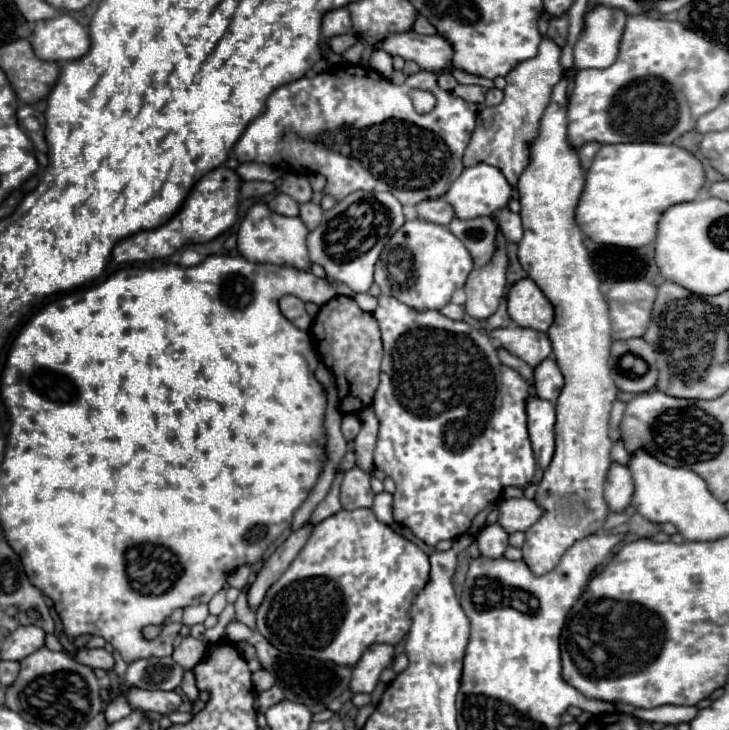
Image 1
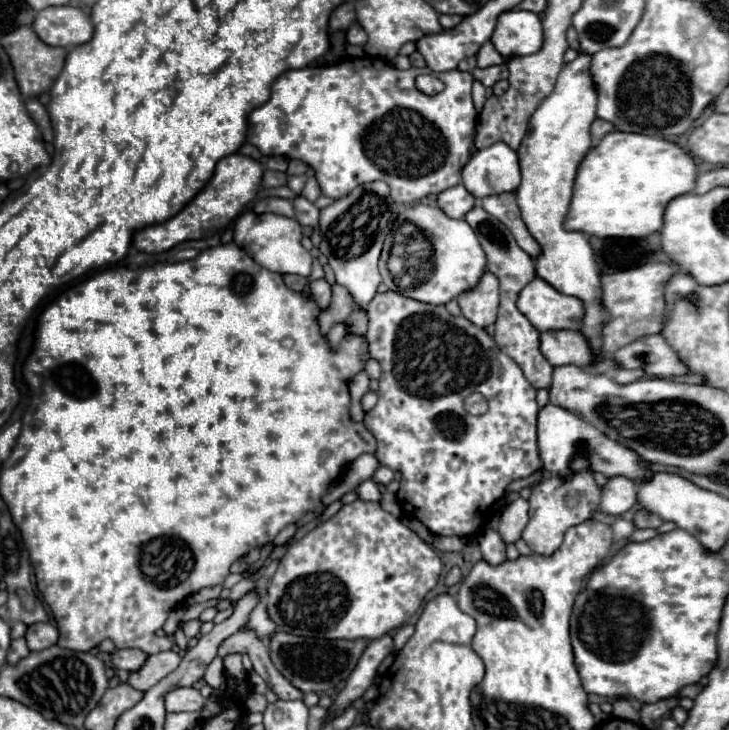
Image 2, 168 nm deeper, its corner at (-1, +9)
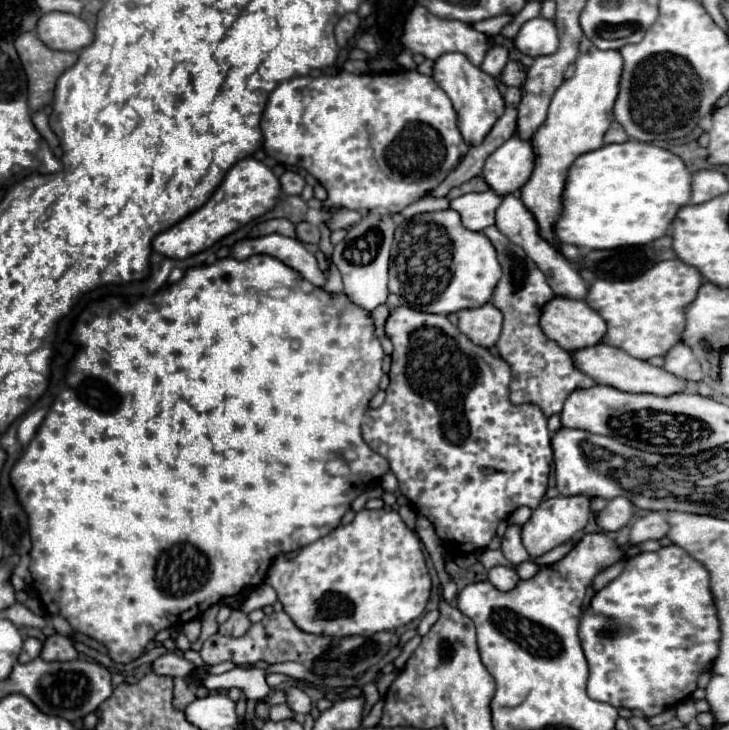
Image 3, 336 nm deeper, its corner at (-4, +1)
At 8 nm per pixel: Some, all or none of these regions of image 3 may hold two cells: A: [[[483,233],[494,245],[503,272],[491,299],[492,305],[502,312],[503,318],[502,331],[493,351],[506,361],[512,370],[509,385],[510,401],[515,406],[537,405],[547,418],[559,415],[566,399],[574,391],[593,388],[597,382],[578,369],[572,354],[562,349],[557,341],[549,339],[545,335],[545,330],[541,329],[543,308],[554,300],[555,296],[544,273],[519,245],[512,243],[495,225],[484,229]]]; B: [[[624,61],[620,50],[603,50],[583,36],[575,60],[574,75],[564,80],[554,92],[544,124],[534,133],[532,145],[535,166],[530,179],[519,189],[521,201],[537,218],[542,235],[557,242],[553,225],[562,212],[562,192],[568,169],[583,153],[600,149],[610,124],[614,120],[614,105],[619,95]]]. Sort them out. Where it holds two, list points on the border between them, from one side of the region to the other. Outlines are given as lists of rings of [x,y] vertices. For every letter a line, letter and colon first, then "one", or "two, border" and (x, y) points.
A: one
B: one

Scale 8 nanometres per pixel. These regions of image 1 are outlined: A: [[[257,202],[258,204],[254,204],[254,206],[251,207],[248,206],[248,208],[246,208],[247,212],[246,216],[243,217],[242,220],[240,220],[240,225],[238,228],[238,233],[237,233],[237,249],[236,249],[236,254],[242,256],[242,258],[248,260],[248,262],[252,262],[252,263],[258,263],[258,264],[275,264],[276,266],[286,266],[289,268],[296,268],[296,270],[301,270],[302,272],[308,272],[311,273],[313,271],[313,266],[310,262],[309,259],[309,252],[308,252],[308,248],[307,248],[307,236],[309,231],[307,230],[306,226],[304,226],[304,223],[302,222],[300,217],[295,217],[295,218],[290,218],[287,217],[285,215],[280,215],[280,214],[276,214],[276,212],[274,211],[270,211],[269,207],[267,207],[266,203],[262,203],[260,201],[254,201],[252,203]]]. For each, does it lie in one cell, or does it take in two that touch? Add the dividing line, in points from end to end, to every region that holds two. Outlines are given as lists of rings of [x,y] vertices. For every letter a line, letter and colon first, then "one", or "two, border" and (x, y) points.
A: one

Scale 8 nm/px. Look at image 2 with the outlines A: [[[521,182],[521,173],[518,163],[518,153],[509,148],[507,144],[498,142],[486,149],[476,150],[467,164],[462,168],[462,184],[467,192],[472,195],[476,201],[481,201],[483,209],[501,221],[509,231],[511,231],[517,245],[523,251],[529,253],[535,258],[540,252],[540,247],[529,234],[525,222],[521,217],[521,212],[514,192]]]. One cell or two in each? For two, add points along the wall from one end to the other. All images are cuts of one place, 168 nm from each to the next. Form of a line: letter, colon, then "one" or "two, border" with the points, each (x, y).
A: two, border (513, 192), (491, 194), (480, 200)

